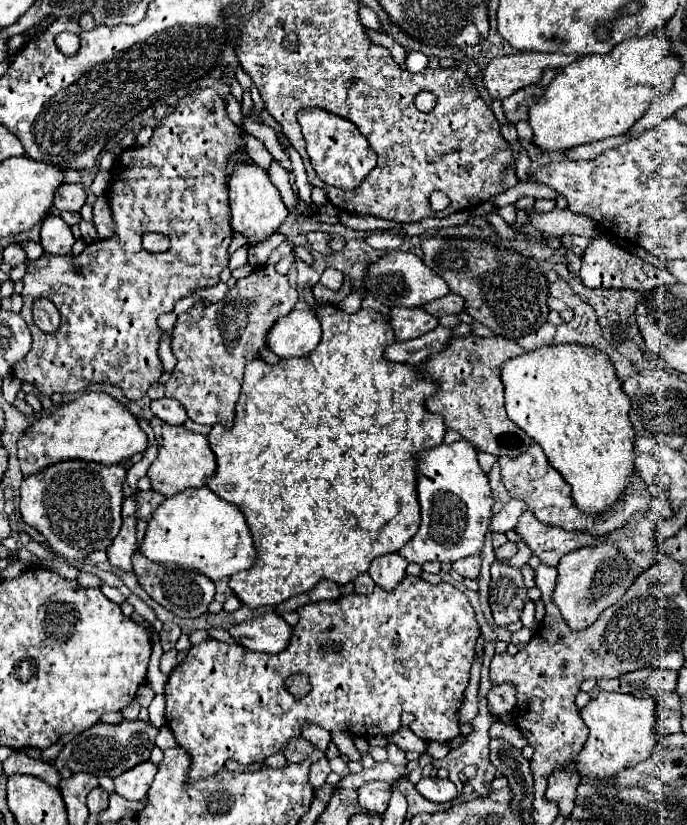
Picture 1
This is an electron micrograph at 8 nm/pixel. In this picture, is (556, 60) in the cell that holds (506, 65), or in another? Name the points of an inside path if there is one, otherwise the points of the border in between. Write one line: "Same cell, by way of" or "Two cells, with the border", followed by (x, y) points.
Same cell, by way of (517, 65)

